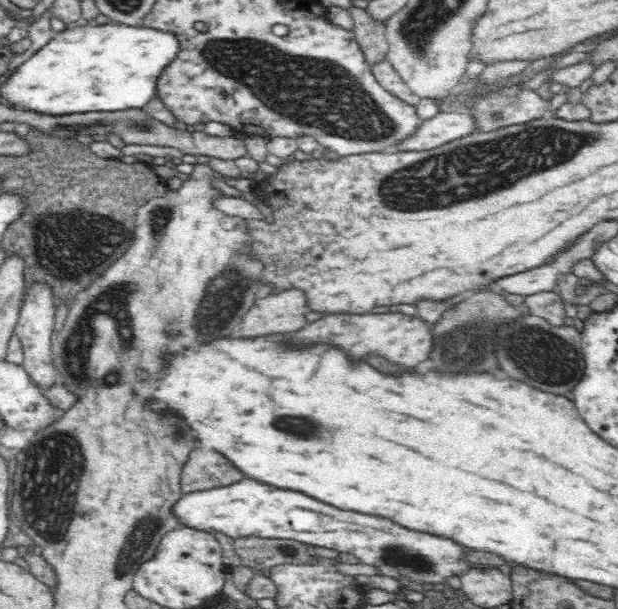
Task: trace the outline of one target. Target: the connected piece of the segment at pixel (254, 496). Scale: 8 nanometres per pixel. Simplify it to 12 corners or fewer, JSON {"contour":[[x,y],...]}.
{"contour":[[249,478],[185,493],[181,526],[293,539],[439,584],[465,548]]}

